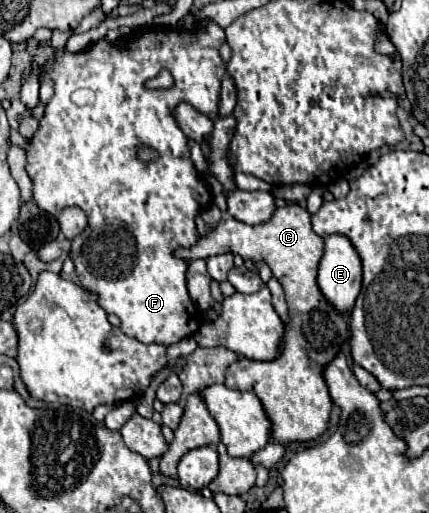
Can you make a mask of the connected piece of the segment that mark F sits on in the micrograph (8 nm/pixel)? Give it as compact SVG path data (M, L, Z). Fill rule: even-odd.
M209 23L207 27L195 31L195 33L175 33L175 31L149 31L149 33L143 33L139 35L129 49L117 49L115 45L107 43L105 39L99 39L95 45L91 45L89 49L81 51L81 53L63 53L61 49L53 49L53 47L45 47L45 45L39 45L35 51L32 52L31 61L29 67L23 76L22 85L27 80L31 71L35 67L39 67L41 63L47 61L47 57L51 57L53 53L57 55L57 65L45 73L45 75L53 75L55 79L55 95L51 97L51 101L45 105L45 113L43 117L39 119L39 129L37 133L33 135L29 147L27 147L27 165L25 165L25 171L27 175L31 177L33 181L33 199L35 199L35 205L39 205L39 209L52 214L58 215L65 207L81 207L89 219L89 225L87 229L73 239L71 243L71 261L75 263L75 269L77 269L77 275L79 275L79 283L97 295L97 301L99 305L107 311L107 313L113 313L121 319L121 331L127 333L129 337L135 337L139 339L141 343L161 343L161 345L171 345L171 343L177 343L185 337L191 337L199 331L199 327L203 325L203 313L197 309L197 305L191 301L189 293L187 293L187 287L185 287L185 271L187 271L187 261L183 259L177 259L173 257L173 249L183 245L183 247L189 247L197 241L199 233L197 233L197 227L195 227L195 215L197 211L201 211L201 195L200 193L209 193L209 189L205 181L197 175L191 159L189 159L189 147L187 147L187 137L183 135L183 131L177 127L173 115L171 115L171 109L179 103L179 101L187 101L191 103L197 111L205 113L209 119L215 119L219 117L217 113L217 103L219 103L219 89L221 89L221 79L225 75L225 63L223 59L219 57L219 45L223 43L225 39L225 33L221 27L217 27L215 23ZM163 69L167 69L173 77L173 85L169 89L149 89L147 87L147 81L149 79L155 79ZM73 95L91 95L91 103L85 103L85 105L77 105L73 103ZM137 143L145 143L145 145L151 145L153 149L159 151L159 159L153 161L153 163L143 163L137 159L135 155L135 145Z

